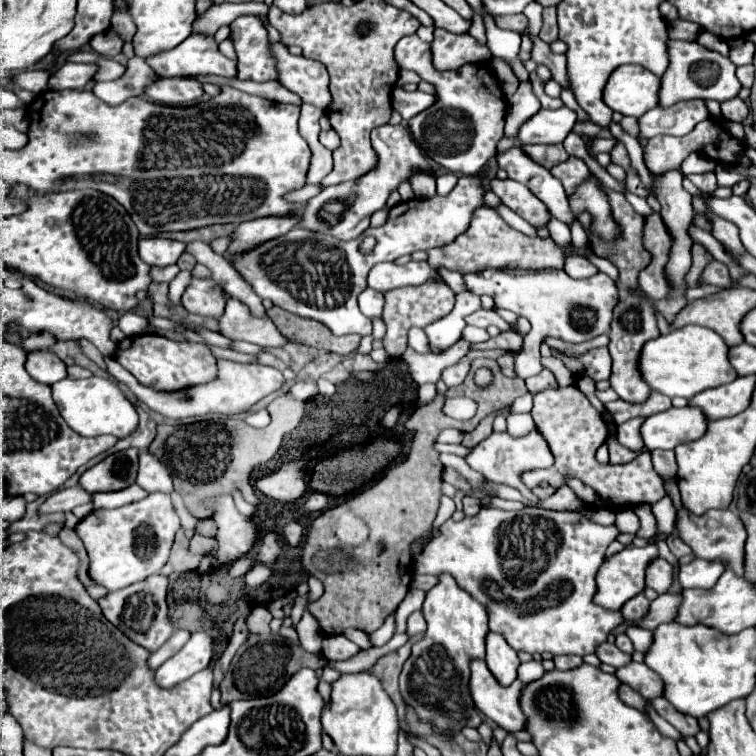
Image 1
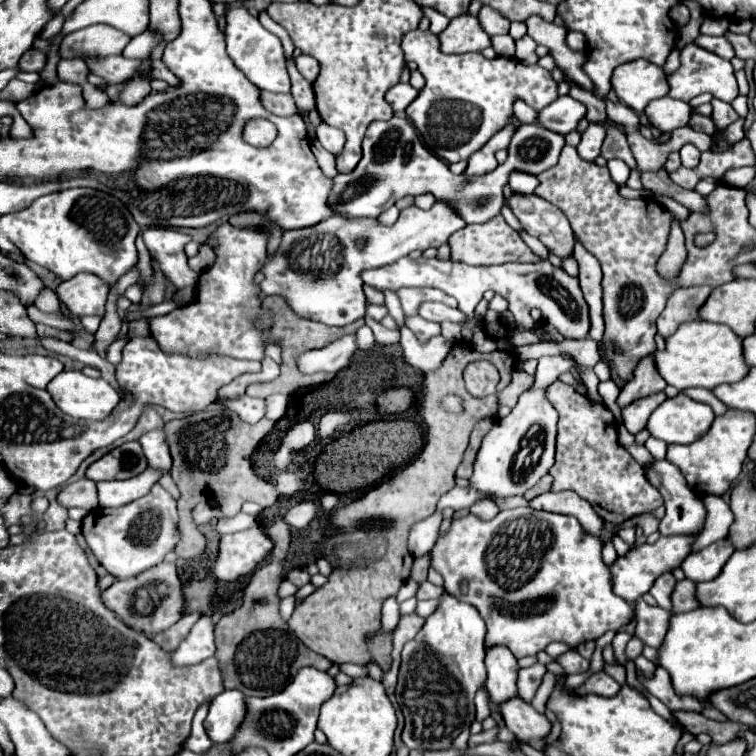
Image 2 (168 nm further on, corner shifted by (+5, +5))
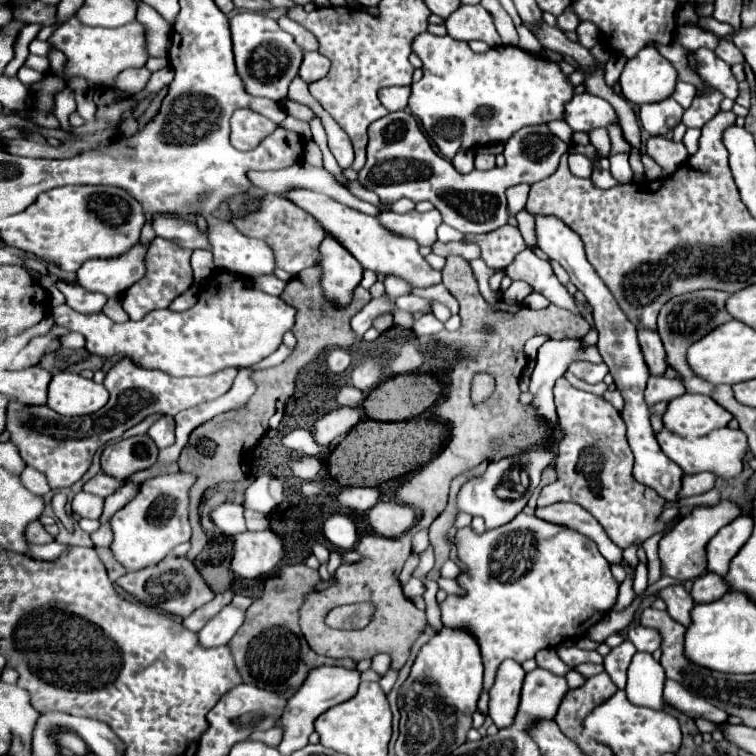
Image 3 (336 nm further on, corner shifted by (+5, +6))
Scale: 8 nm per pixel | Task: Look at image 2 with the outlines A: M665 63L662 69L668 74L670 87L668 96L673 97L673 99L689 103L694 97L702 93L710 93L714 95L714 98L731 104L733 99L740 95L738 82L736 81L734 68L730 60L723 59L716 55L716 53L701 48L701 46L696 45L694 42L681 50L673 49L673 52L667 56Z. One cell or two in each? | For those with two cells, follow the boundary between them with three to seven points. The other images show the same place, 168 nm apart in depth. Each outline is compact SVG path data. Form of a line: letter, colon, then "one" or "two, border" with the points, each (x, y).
A: two, border (680, 50), (679, 65), (675, 72), (668, 74)

